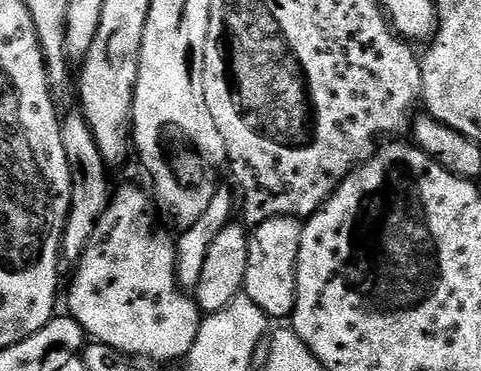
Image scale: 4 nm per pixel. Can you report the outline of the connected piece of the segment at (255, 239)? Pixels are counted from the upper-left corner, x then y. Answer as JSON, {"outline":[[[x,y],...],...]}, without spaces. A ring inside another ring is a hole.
{"outline":[[[279,216],[258,225],[250,233],[247,249],[249,266],[246,270],[243,292],[257,304],[269,318],[290,317],[297,298],[297,272],[299,247],[304,221],[294,216]]]}

